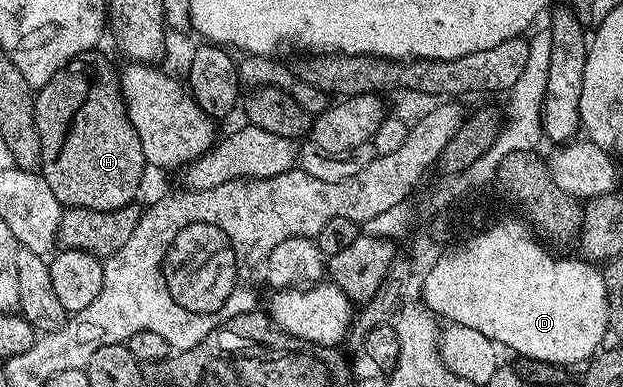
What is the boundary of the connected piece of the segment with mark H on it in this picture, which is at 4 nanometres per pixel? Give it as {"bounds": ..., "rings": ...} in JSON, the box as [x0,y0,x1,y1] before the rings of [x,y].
{"bounds":[33,54,147,211],"rings":[[[97,54],[78,55],[36,92],[33,104],[41,142],[39,174],[45,178],[47,185],[51,185],[51,193],[55,193],[57,200],[65,207],[114,211],[138,198],[137,190],[147,172],[147,164],[143,157],[143,145],[139,145],[139,137],[125,111],[118,68],[113,68],[103,56]]]}

